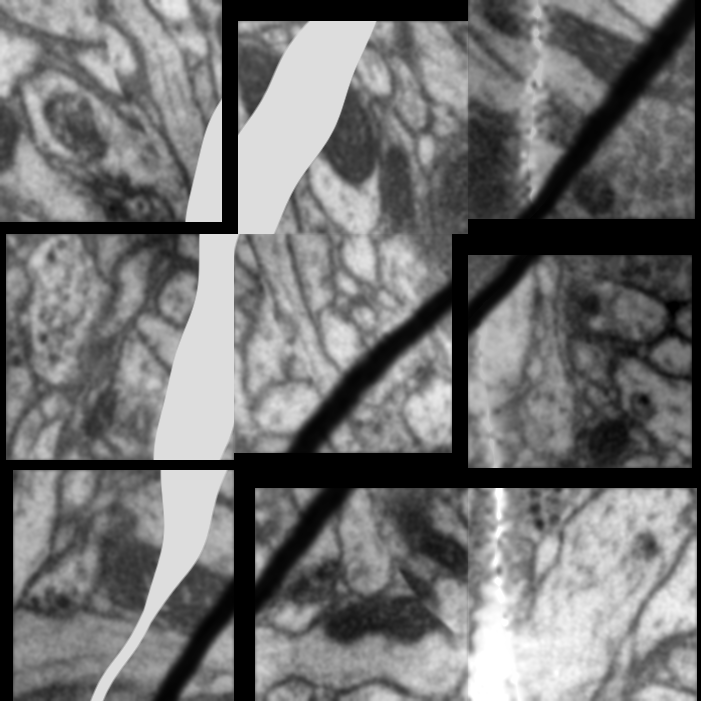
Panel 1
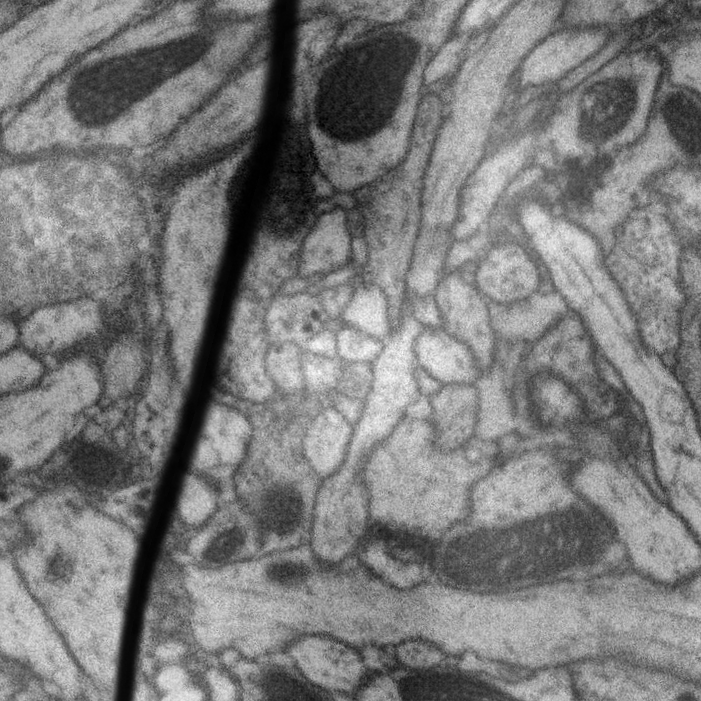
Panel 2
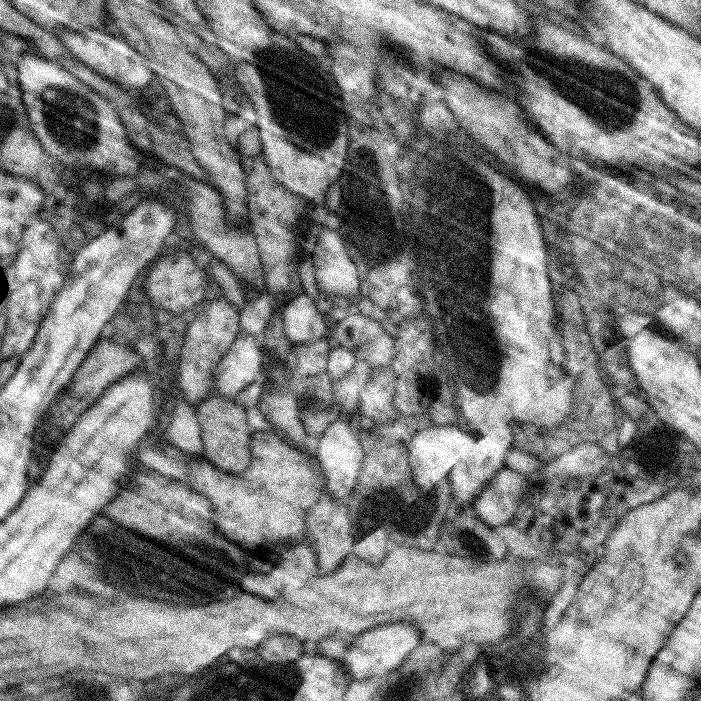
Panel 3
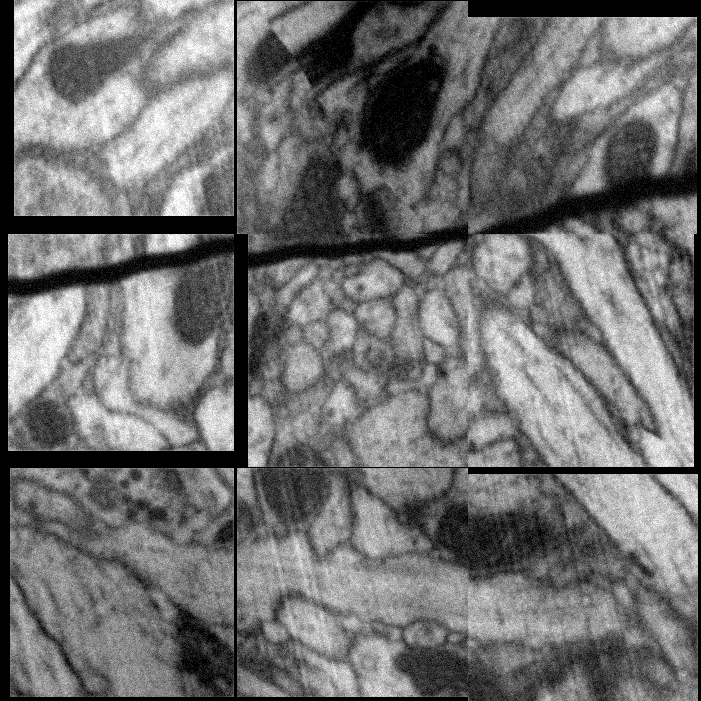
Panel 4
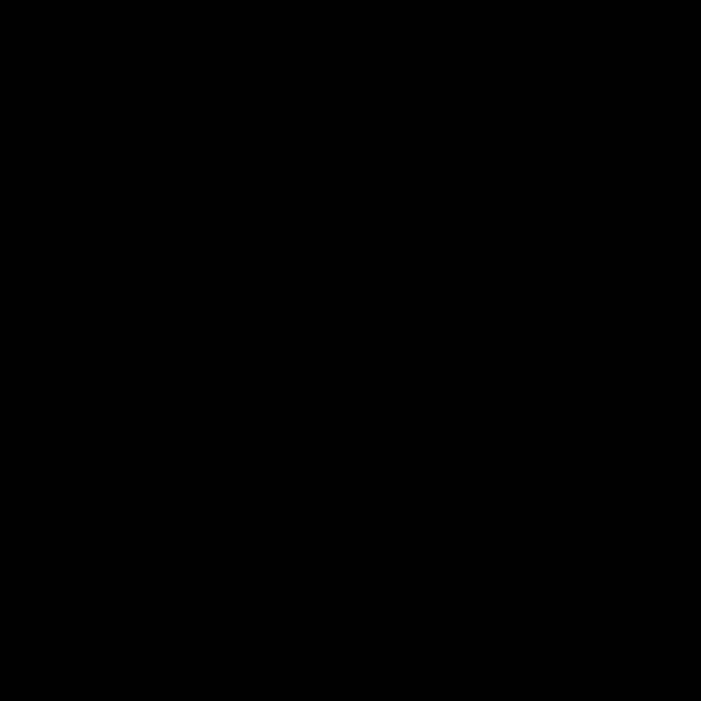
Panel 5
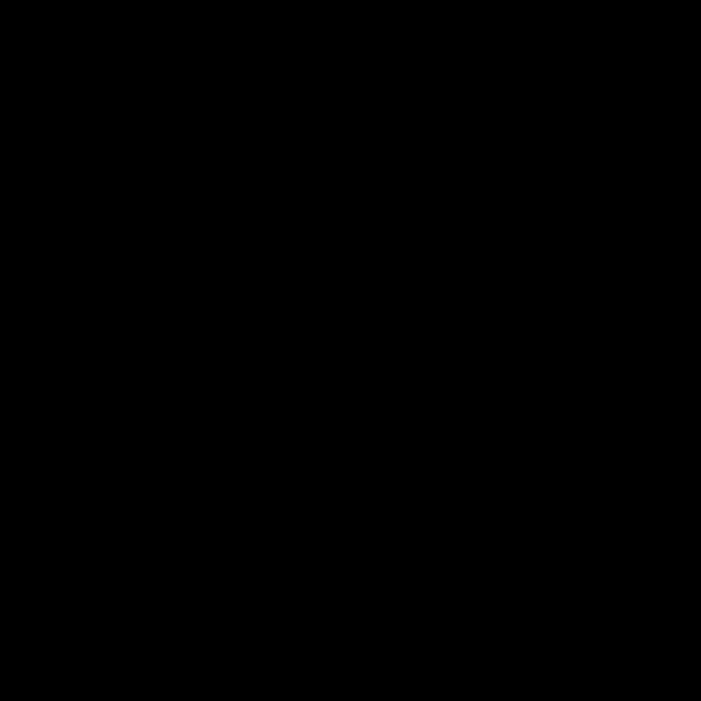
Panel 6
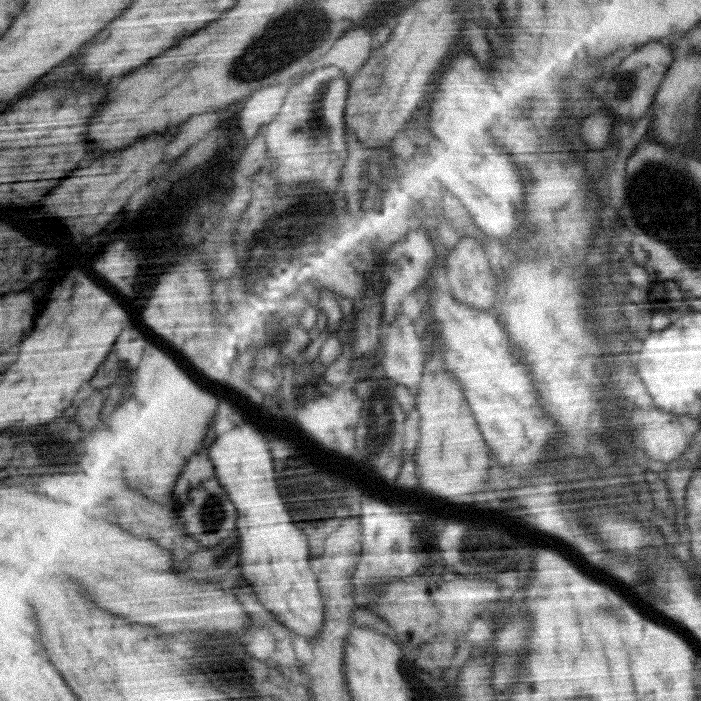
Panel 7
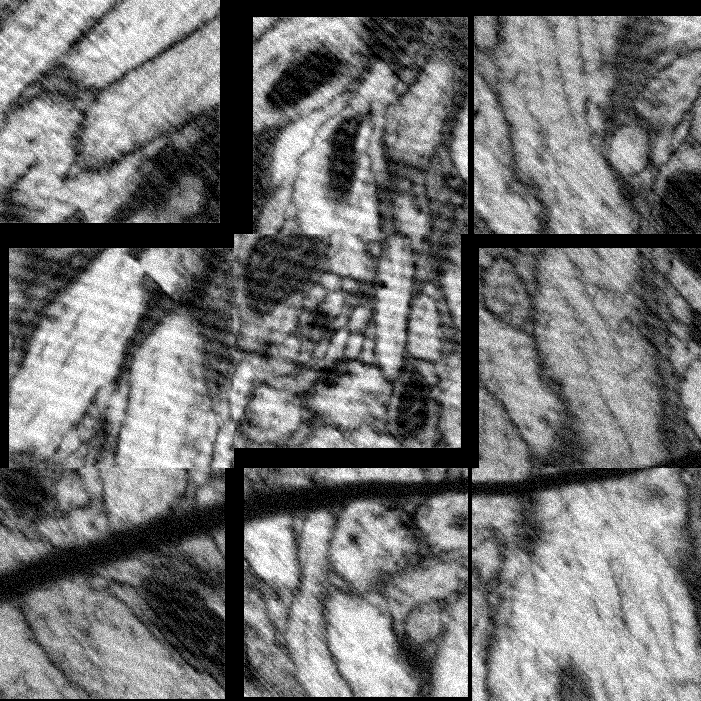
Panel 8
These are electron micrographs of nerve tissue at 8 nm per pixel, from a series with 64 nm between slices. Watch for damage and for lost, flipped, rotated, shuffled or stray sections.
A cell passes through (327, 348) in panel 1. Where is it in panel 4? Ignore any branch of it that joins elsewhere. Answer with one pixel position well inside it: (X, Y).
(379, 279)

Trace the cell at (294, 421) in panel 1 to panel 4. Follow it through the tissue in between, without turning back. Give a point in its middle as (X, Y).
(437, 319)

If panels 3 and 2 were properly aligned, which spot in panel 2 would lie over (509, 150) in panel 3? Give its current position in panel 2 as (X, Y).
(210, 146)

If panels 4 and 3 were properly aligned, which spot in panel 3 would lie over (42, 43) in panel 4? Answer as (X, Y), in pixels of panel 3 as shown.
(648, 72)

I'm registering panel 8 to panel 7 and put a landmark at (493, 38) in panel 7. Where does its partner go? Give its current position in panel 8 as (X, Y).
(508, 74)

